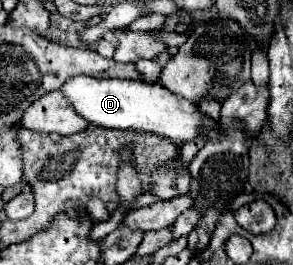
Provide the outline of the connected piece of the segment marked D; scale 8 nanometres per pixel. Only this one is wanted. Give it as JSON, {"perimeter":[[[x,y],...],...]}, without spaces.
{"perimeter":[[[74,76],[60,90],[80,116],[104,128],[132,128],[138,132],[152,132],[158,136],[166,136],[176,142],[190,142],[194,138],[204,138],[204,142],[208,142],[222,138],[218,120],[202,116],[196,104],[190,104],[190,100],[182,96],[174,96],[160,84],[146,84],[142,80],[120,80],[120,78],[98,80],[90,76]]]}

